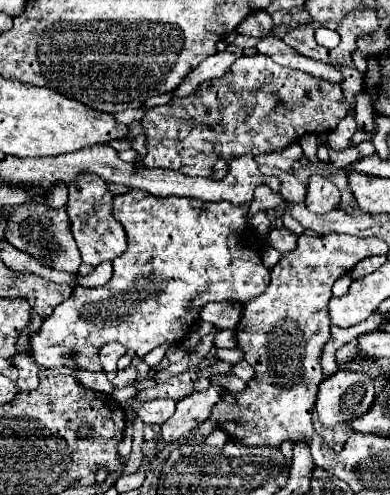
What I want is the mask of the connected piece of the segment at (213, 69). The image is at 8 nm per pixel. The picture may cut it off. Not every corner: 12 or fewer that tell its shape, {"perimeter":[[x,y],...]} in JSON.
{"perimeter":[[234,45],[206,57],[170,95],[188,97],[200,83],[222,77],[240,55]]}

